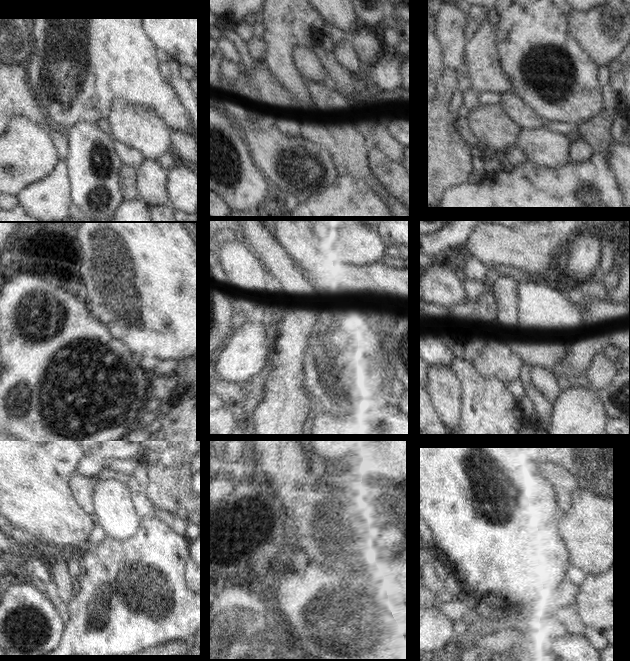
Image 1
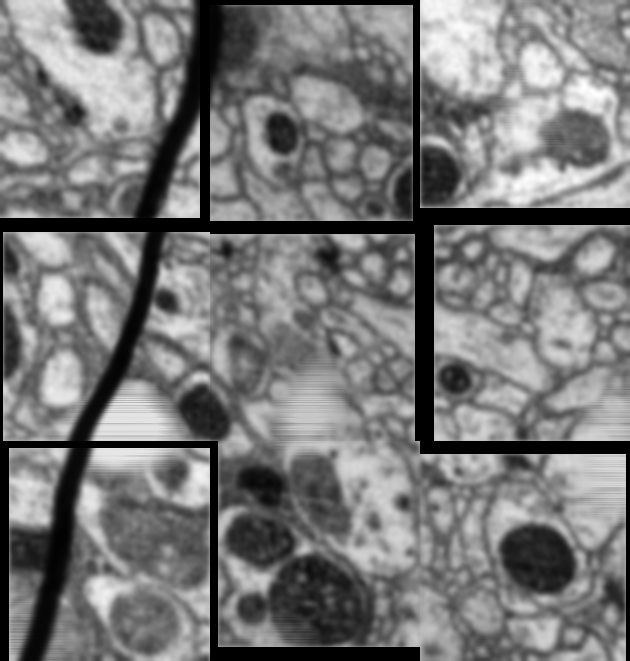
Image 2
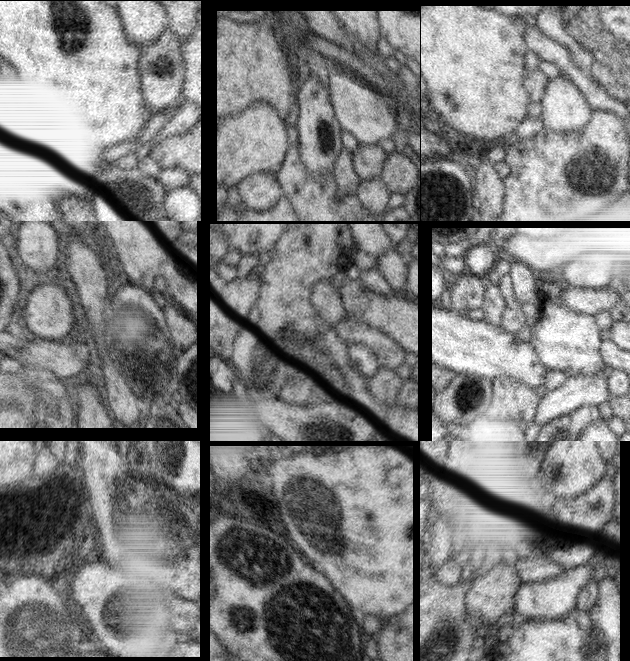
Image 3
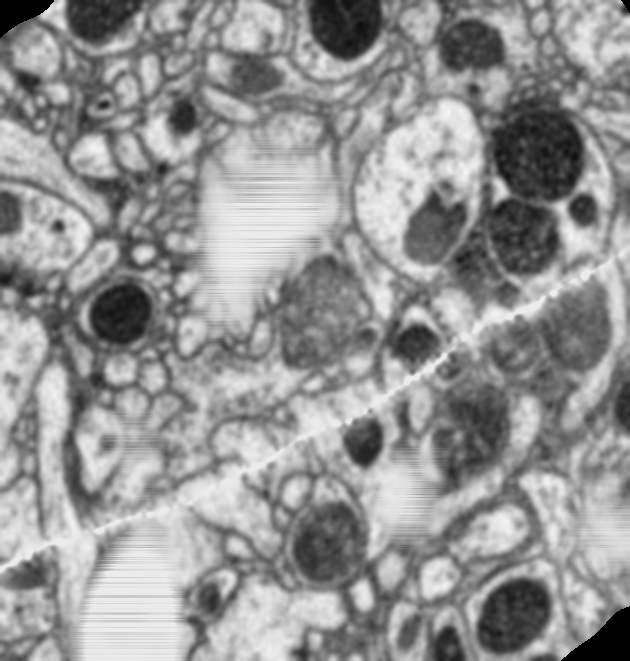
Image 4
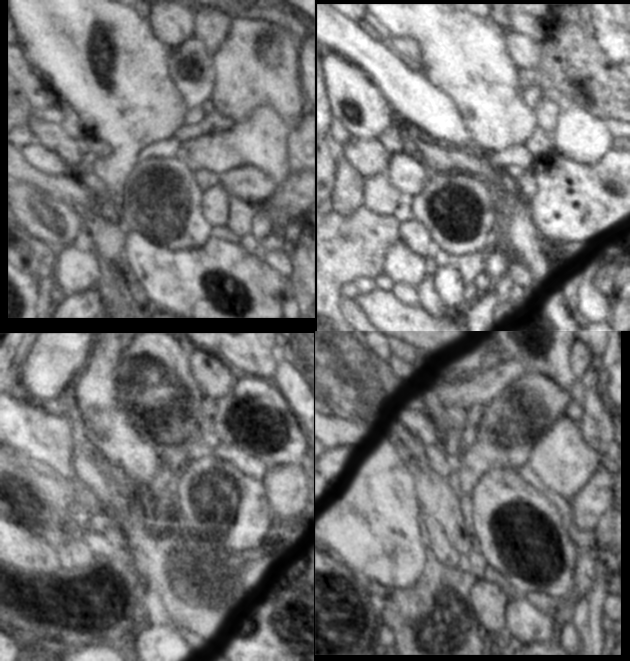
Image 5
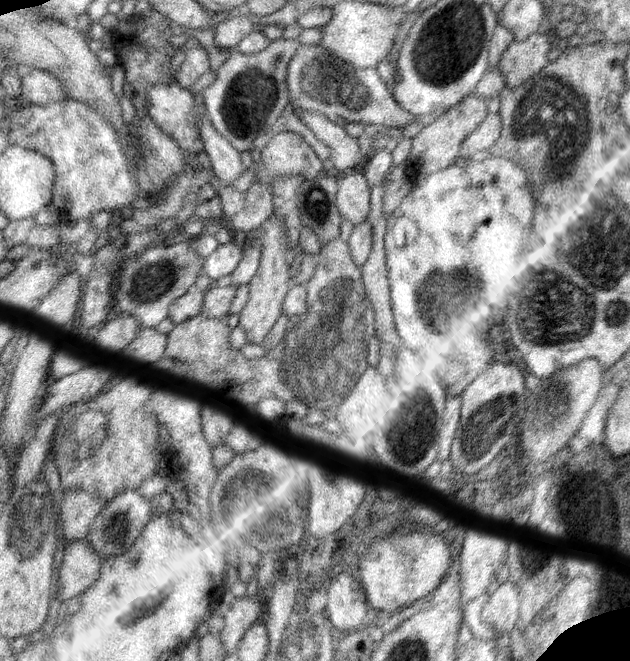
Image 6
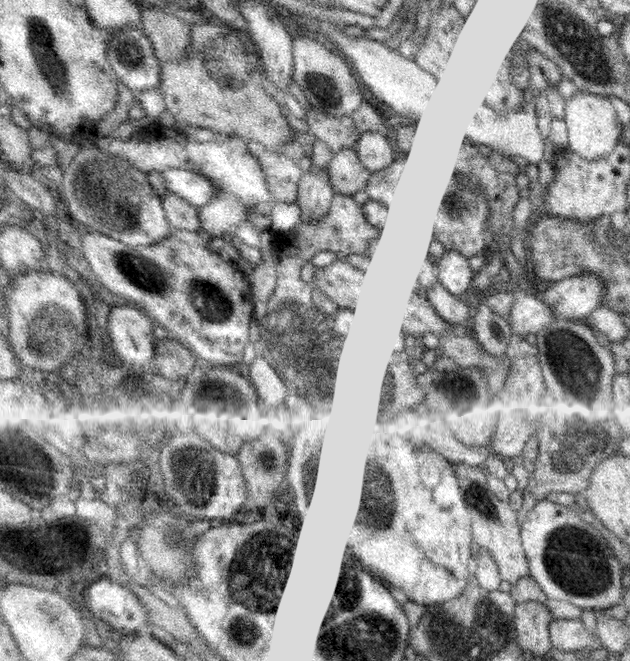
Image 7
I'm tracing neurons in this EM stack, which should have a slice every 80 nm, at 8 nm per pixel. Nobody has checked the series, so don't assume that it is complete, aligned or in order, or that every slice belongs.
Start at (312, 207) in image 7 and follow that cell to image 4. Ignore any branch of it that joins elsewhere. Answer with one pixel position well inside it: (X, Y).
(164, 405)

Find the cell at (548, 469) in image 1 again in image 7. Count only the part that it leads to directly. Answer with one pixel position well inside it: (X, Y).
(172, 37)

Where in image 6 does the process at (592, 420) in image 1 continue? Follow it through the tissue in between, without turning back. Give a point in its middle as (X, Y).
(363, 32)

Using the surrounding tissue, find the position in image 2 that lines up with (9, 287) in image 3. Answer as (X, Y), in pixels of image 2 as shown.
(27, 342)

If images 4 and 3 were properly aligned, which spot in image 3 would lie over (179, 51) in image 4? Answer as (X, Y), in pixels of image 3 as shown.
(627, 393)

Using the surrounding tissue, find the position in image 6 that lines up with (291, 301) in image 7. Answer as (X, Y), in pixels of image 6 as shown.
(283, 365)

